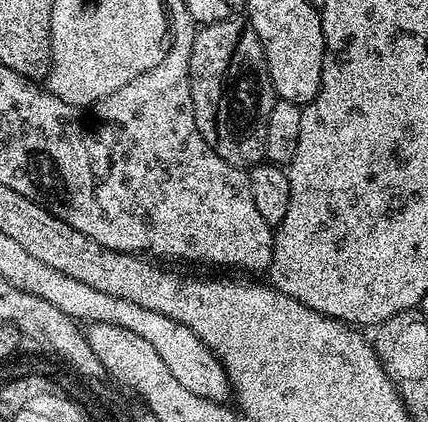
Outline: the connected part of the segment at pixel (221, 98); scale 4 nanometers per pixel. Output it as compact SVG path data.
M233 16L201 25L197 29L190 52L190 92L198 132L202 132L206 144L210 144L210 148L218 152L226 164L251 168L264 158L266 120L270 120L270 108L274 108L277 97L268 75L264 49L247 17Z

